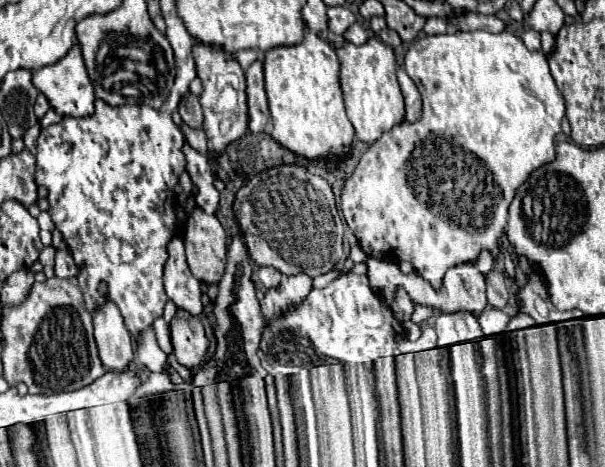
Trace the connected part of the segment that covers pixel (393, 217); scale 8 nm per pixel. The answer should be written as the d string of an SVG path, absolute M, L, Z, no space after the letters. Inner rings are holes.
M470 31L420 37L408 49L404 69L422 95L422 117L416 123L402 123L396 129L386 131L370 145L352 177L342 187L340 209L368 257L410 261L414 271L438 291L442 287L442 277L450 267L474 263L484 249L490 251L492 257L500 253L498 239L506 229L508 207L516 189L534 169L554 161L556 157L554 141L560 133L560 121L566 115L566 105L550 75L546 55L542 51L530 53L522 39L510 31L502 31L498 35L488 31ZM424 139L450 141L450 145L456 145L474 157L444 155L438 157L438 161L408 161L416 143ZM456 173L458 183L462 181L464 185L474 177L474 187L458 187L454 183Z

